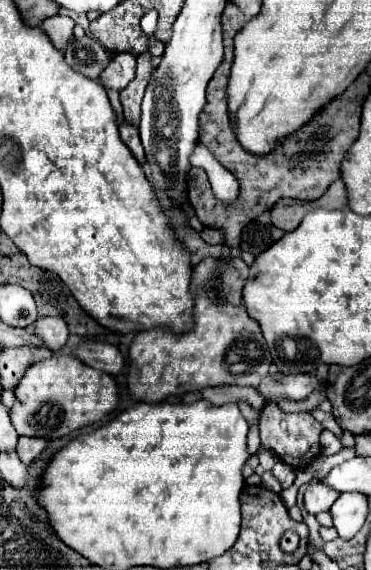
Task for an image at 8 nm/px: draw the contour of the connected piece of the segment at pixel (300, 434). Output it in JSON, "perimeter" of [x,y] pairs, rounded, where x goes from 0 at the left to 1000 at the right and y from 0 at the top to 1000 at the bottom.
{"perimeter":[[[722,704],[701,725],[695,753],[701,753],[706,781],[733,788],[771,816],[782,816],[792,823],[825,816],[841,802],[863,798],[863,791],[868,791],[863,777],[857,777],[857,767],[868,760],[868,746],[836,725],[765,725],[749,718],[744,707]]]}

